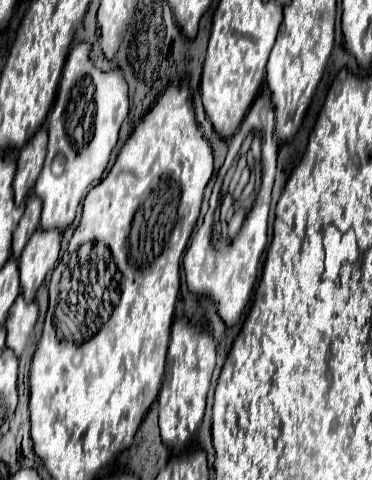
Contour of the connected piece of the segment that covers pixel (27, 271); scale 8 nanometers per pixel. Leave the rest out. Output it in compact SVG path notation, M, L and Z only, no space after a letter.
M37 228L29 238L21 258L19 258L19 272L21 272L21 292L25 300L33 300L37 288L43 284L47 274L53 272L57 258L59 258L59 244L61 232L59 230L41 230Z

